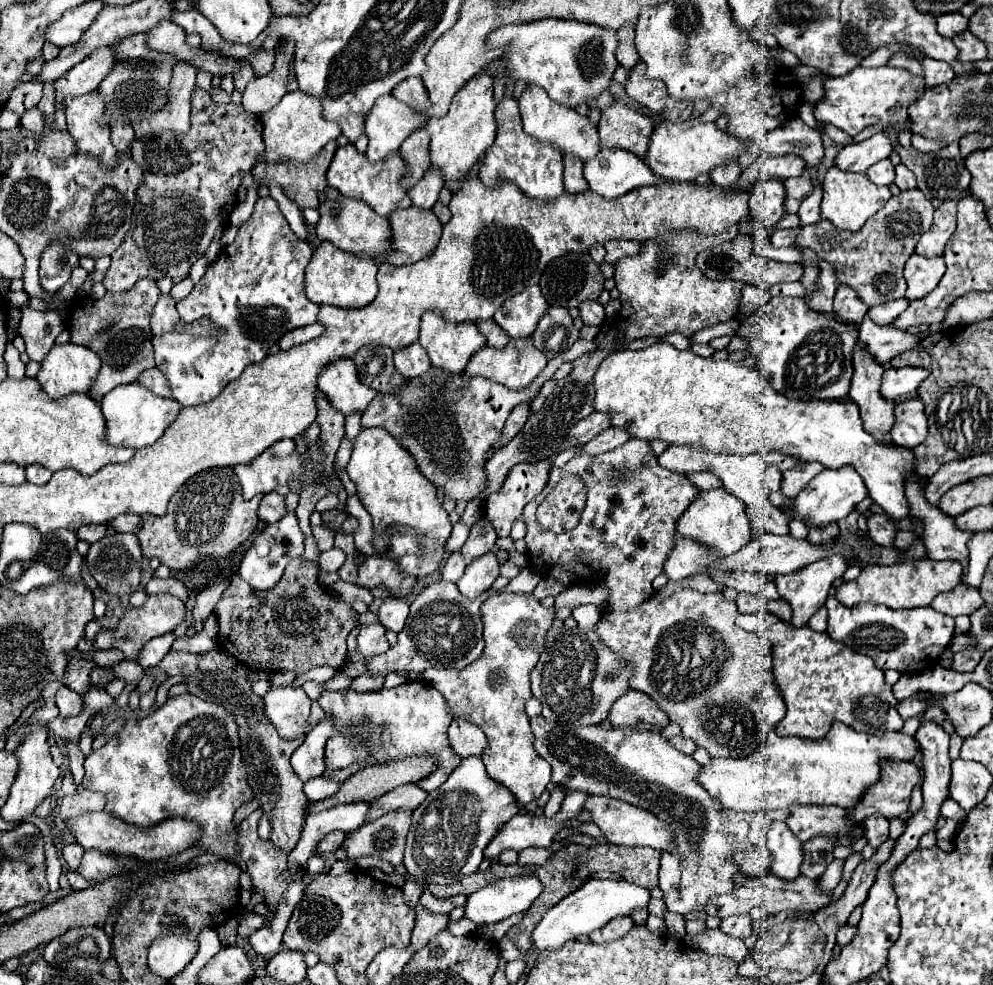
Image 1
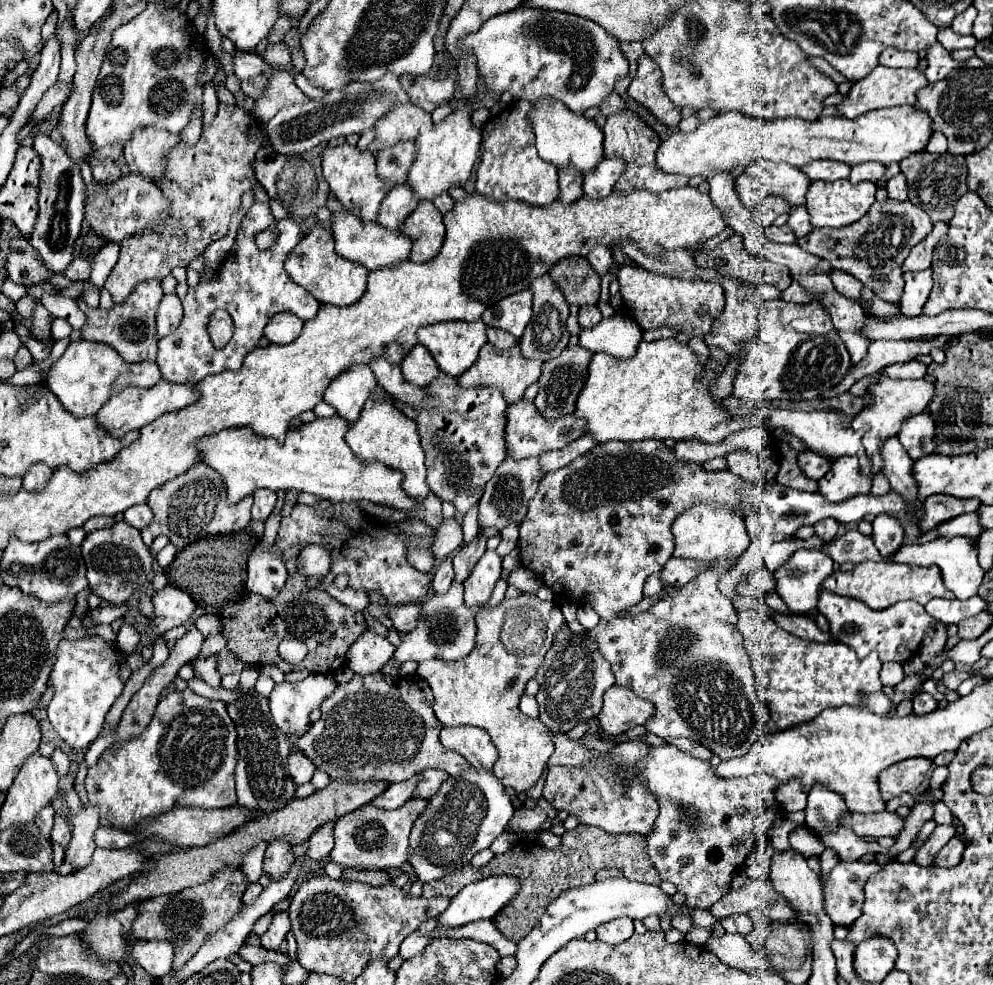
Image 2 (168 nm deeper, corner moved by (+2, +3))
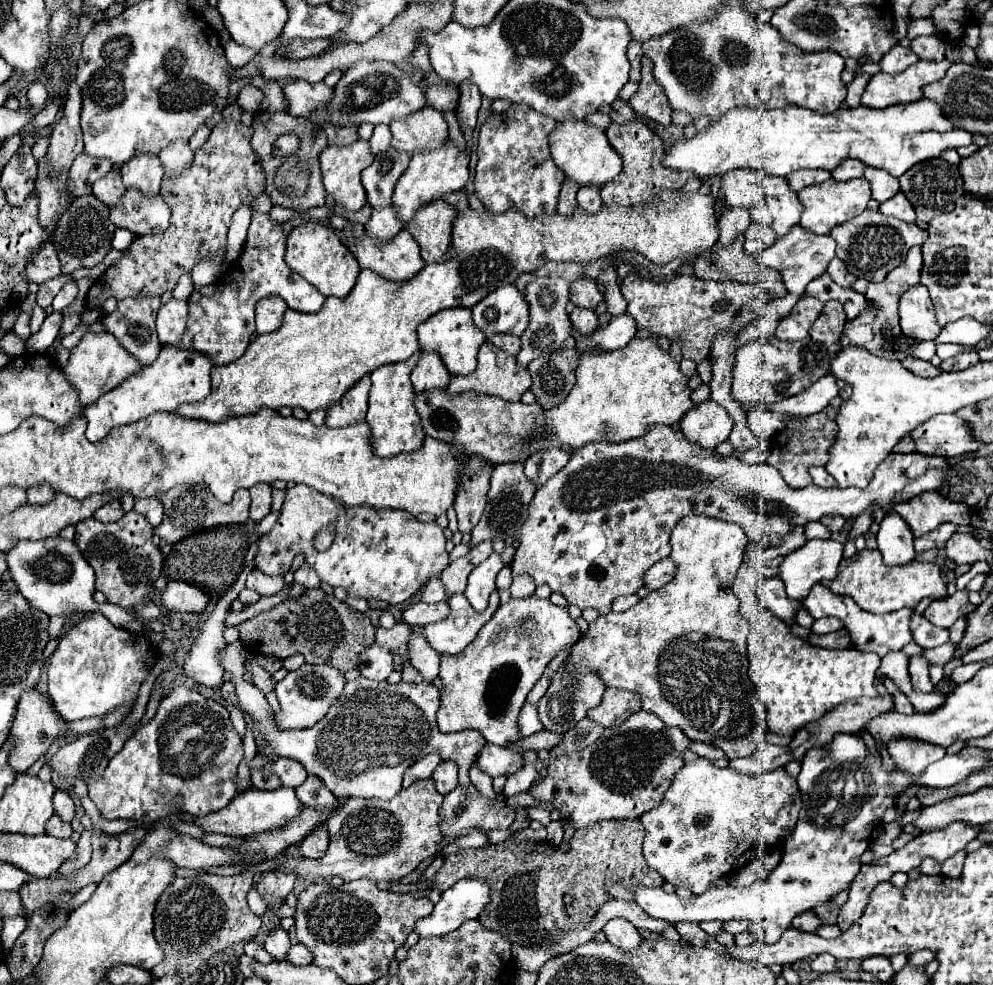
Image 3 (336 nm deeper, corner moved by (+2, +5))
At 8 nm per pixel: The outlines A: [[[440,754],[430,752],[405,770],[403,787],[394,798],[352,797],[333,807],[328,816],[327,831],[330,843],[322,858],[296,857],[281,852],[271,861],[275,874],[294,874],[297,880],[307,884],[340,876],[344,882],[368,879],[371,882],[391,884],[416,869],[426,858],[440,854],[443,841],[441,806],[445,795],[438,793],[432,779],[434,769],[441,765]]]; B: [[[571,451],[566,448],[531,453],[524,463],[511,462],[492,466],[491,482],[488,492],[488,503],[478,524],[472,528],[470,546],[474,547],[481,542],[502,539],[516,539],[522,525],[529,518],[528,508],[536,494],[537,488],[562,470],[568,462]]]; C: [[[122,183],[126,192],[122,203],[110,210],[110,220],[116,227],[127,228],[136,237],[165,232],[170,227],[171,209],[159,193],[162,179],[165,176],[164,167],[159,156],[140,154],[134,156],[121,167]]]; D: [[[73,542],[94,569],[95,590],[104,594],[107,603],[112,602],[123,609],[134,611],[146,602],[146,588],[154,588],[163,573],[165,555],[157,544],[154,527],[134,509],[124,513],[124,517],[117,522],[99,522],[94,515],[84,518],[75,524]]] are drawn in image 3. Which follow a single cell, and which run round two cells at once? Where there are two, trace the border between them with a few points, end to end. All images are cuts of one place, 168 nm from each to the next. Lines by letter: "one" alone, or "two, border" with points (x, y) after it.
A: two, border (431, 777), (417, 779), (403, 787)
B: two, border (523, 463), (523, 473), (537, 487)
C: two, border (127, 189), (135, 189), (148, 197), (159, 195)
D: one

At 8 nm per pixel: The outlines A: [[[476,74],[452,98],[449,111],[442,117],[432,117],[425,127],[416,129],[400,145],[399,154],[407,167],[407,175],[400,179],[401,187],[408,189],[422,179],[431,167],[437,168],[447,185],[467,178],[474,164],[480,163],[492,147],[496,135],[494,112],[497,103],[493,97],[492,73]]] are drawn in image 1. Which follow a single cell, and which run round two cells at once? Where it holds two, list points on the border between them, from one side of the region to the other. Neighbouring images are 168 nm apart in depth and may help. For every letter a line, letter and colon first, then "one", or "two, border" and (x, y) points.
A: two, border (423, 127), (428, 133), (428, 154), (431, 166)

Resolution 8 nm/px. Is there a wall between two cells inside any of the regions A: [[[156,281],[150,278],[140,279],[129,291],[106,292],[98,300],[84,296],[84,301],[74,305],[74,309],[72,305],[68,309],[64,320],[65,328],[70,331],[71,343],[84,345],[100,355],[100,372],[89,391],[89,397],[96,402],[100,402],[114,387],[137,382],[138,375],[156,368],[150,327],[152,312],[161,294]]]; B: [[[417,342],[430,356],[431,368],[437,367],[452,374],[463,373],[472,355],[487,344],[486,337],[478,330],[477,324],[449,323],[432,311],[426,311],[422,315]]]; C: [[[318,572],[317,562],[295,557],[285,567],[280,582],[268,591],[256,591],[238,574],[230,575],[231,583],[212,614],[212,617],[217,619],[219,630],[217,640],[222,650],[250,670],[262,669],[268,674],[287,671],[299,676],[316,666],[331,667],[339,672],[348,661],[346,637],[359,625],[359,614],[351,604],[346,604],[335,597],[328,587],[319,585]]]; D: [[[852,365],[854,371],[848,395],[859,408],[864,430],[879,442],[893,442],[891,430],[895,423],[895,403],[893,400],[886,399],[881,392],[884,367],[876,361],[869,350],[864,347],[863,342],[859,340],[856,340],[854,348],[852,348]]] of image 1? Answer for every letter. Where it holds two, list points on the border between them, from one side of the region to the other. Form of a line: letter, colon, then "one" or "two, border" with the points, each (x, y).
A: one
B: one
C: one
D: one

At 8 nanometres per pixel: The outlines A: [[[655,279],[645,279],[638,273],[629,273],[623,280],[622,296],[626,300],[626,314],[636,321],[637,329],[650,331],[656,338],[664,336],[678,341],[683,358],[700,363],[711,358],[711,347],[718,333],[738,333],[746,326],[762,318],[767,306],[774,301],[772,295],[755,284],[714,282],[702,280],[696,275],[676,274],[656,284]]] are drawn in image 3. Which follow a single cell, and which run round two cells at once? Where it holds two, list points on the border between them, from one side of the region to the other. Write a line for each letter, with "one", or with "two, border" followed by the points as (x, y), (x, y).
A: one

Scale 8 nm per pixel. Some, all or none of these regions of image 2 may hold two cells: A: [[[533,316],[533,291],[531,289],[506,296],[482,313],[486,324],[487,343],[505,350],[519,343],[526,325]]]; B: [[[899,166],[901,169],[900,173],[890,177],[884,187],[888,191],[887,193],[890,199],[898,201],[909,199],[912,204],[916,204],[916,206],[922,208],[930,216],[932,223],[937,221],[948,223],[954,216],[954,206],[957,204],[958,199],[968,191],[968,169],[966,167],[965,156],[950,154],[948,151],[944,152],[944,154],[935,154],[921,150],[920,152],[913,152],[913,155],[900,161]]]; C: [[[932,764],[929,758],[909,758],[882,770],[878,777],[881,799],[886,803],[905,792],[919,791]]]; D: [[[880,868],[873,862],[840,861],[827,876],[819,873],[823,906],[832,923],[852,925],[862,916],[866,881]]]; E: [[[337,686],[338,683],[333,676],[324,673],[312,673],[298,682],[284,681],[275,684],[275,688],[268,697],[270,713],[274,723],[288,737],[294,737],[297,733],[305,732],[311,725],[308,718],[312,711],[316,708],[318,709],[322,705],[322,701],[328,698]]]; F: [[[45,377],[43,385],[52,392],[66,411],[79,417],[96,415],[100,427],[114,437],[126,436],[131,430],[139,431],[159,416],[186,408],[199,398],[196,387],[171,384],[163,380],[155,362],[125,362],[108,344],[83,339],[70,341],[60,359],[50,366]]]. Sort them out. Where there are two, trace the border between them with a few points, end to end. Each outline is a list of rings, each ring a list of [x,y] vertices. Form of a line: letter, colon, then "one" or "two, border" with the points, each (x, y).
A: two, border (487, 327), (492, 326), (504, 329), (518, 339)
B: two, border (901, 170), (907, 181), (908, 198)
C: one
D: one
E: one
F: two, border (161, 379), (151, 387), (135, 385), (122, 387), (95, 414)

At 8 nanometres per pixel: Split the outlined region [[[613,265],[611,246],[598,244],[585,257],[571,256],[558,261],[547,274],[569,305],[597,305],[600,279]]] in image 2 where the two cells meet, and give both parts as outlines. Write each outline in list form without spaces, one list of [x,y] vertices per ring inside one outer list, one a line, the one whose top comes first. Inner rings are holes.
[[[598,244],[597,247],[594,247],[585,257],[588,262],[590,262],[591,268],[594,268],[594,271],[601,277],[607,274],[610,267],[614,265],[611,246],[605,246],[604,244]]]
[[[571,256],[554,264],[547,273],[569,305],[597,305],[601,276],[583,256]]]

